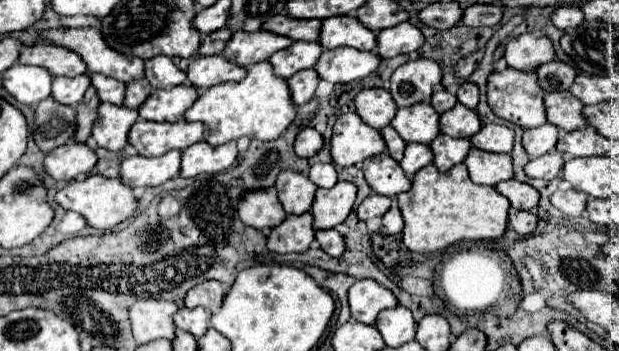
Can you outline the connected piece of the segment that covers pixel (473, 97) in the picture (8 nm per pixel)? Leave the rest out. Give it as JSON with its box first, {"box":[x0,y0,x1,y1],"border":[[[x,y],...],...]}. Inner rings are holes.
{"box":[457,81,479,109],"border":[[[471,81],[461,83],[461,87],[457,91],[457,99],[459,99],[461,105],[465,105],[469,109],[475,109],[477,103],[479,103],[479,89],[477,89],[477,85],[471,83]]]}

